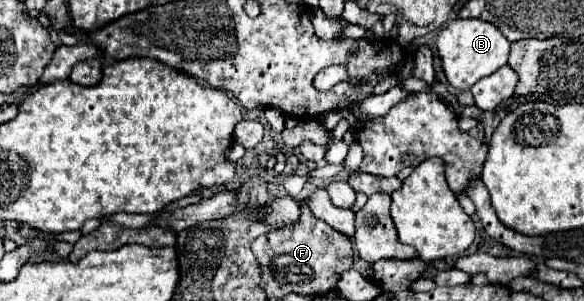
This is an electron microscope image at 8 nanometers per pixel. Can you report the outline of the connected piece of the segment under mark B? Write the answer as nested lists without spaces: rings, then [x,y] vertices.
[[[454,19],[438,35],[438,55],[448,83],[458,91],[468,91],[478,79],[508,65],[510,41],[500,33],[498,27],[482,19]]]

